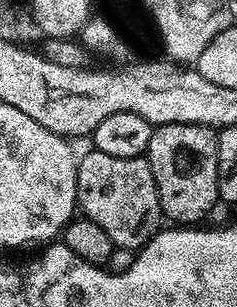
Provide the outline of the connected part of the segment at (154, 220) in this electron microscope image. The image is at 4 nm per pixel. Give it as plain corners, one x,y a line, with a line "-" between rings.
95,148
83,154
76,162
76,204
83,216
110,235
118,249
139,250
162,225
160,196
147,156
118,159

